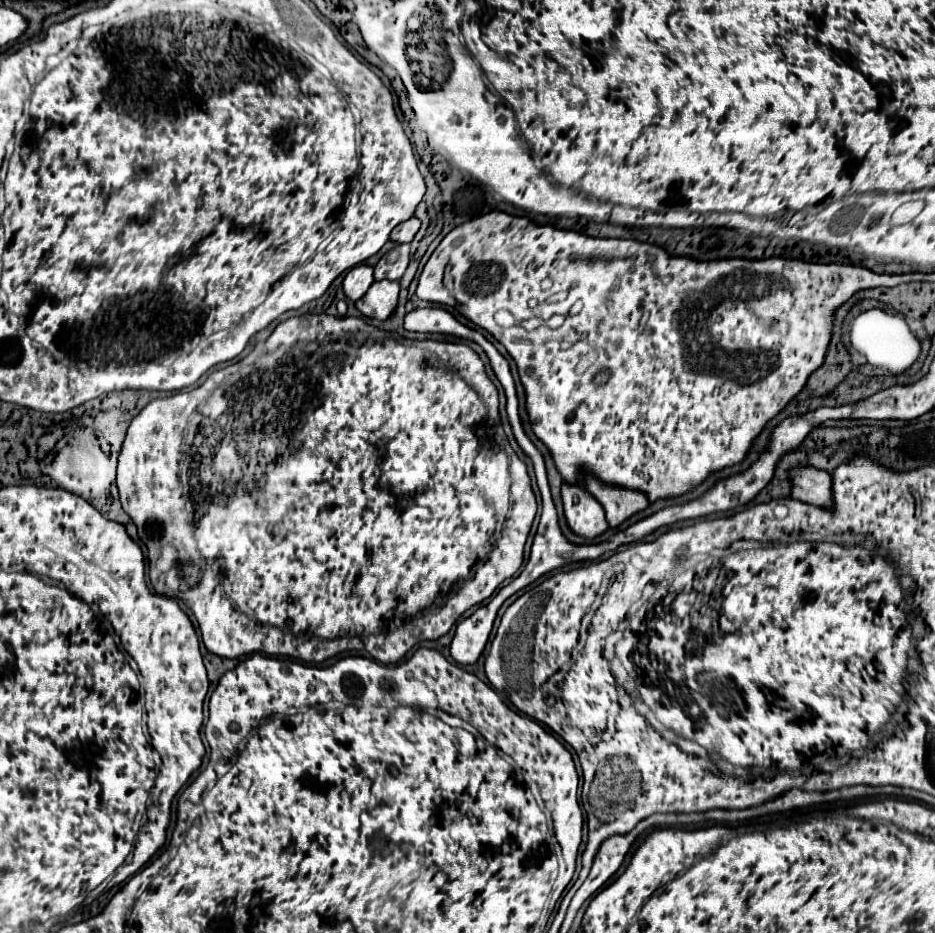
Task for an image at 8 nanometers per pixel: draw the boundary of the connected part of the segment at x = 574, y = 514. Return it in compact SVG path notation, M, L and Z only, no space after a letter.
M563 485L561 495L565 521L575 535L583 539L595 539L607 531L609 525L605 521L605 511L601 503L589 495L587 489Z

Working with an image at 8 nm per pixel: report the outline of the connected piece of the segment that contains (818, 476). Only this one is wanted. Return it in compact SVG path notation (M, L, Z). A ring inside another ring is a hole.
M797 467L791 471L793 499L813 503L815 507L833 507L833 485L831 475L815 467Z

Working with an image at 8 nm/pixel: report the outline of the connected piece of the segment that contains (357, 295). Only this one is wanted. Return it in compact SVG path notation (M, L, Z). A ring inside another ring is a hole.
M357 265L343 279L343 291L351 301L359 301L373 285L373 267Z

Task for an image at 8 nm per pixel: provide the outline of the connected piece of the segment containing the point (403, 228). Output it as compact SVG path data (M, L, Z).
M411 217L409 221L399 223L391 231L391 241L395 241L395 243L411 243L417 231L419 231L419 219L417 217Z

